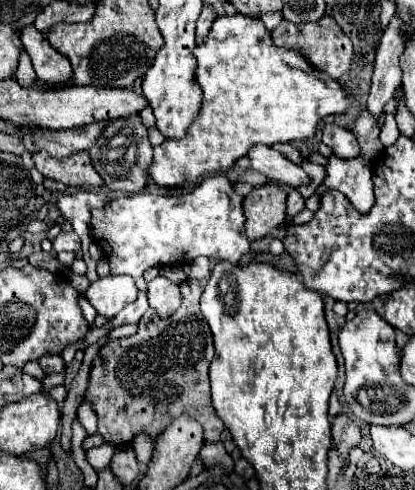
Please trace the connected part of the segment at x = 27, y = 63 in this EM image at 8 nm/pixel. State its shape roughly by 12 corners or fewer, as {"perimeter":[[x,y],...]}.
{"perimeter":[[26,51],[19,58],[18,83],[31,87],[36,81],[31,59]]}

